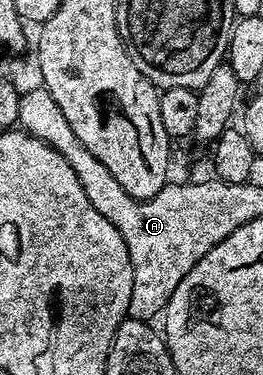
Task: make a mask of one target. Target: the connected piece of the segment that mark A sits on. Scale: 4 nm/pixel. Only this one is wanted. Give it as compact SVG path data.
M36 86L20 97L17 122L31 136L45 142L67 159L93 210L105 214L105 218L109 218L109 222L117 229L117 234L125 238L125 250L129 250L133 266L132 301L166 302L173 298L173 290L177 290L181 278L185 278L185 274L189 274L189 270L193 270L193 266L197 266L197 262L209 254L213 243L211 226L227 226L227 214L211 214L211 206L195 206L195 198L171 198L171 182L151 199L133 198L127 190L122 189L117 178L81 146L65 114L42 86Z

